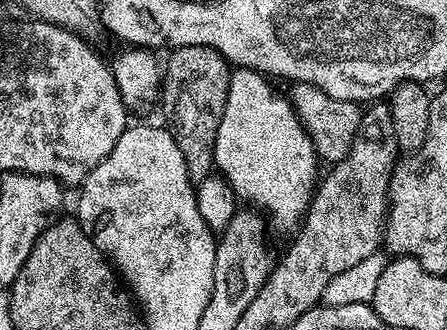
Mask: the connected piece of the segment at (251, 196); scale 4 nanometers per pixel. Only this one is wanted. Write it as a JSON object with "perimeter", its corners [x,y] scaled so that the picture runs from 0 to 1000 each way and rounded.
{"perimeter":[[[526,206],[515,224],[510,300],[501,312],[501,348],[492,348],[492,385],[483,385],[479,436],[479,509],[519,567],[519,579],[544,612],[568,609],[566,630],[595,633],[593,655],[604,655],[602,679],[622,694],[669,691],[682,661],[694,606],[702,597],[705,570],[716,545],[711,500],[716,479],[702,455],[698,421],[662,348],[647,291],[620,282],[611,270],[606,236],[570,209]]]}

